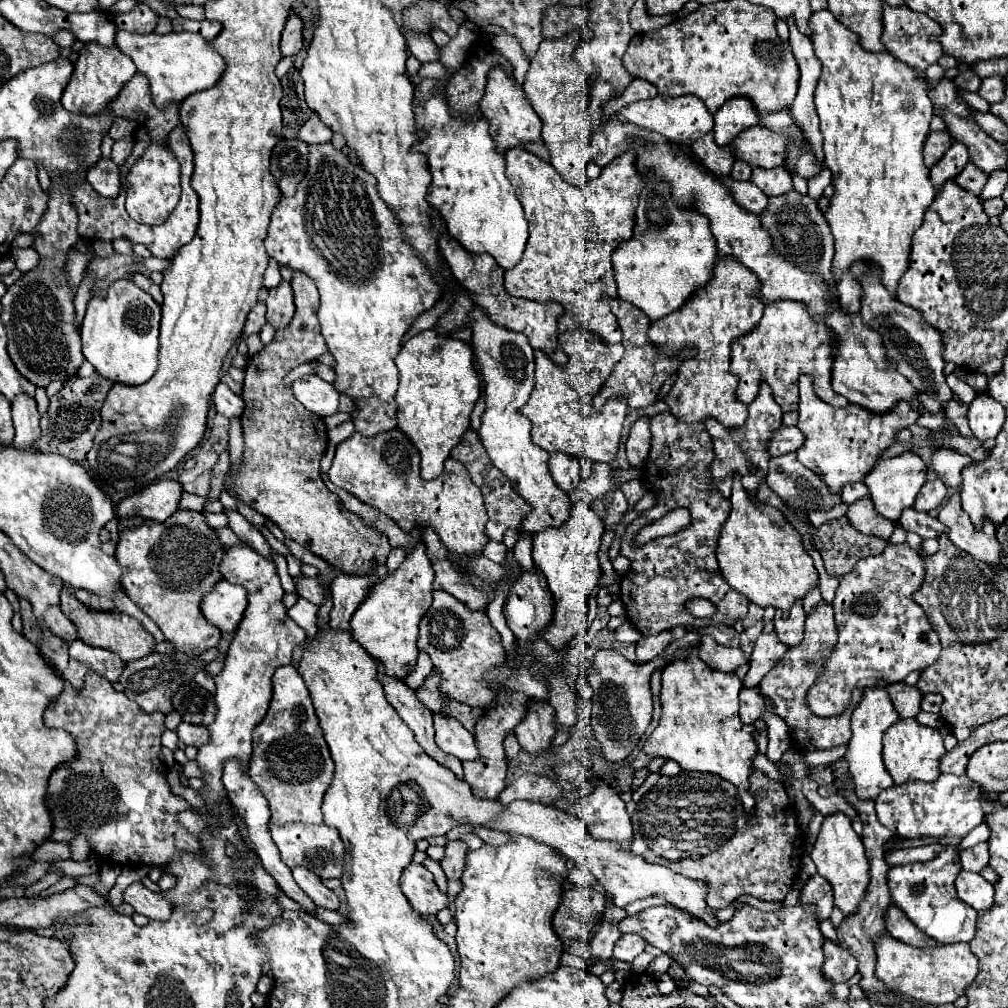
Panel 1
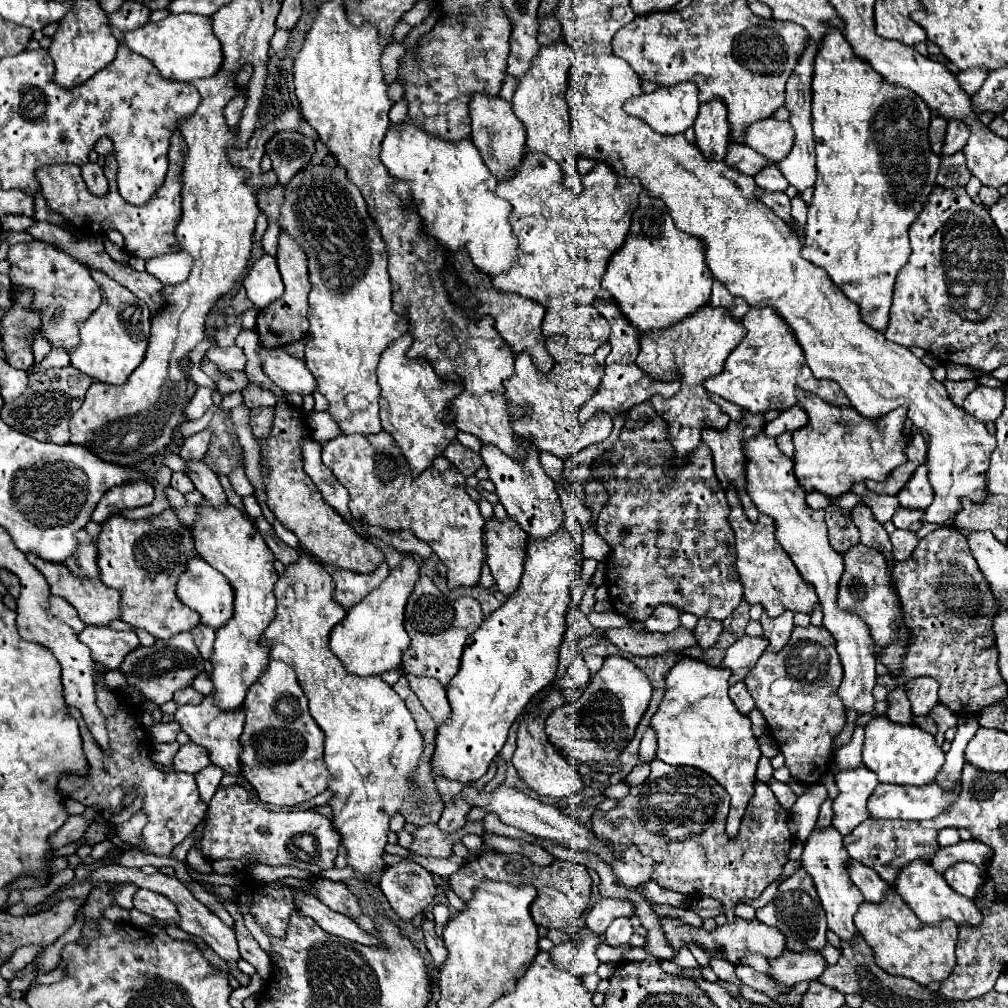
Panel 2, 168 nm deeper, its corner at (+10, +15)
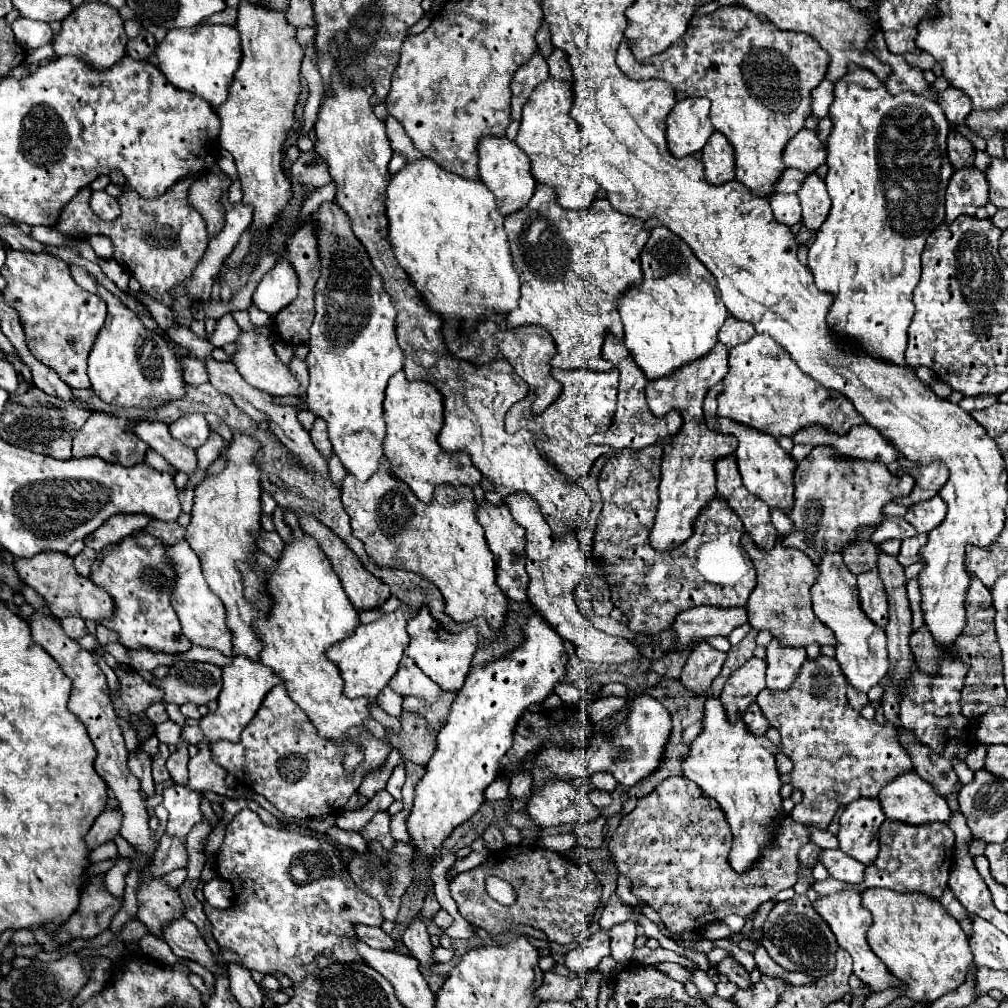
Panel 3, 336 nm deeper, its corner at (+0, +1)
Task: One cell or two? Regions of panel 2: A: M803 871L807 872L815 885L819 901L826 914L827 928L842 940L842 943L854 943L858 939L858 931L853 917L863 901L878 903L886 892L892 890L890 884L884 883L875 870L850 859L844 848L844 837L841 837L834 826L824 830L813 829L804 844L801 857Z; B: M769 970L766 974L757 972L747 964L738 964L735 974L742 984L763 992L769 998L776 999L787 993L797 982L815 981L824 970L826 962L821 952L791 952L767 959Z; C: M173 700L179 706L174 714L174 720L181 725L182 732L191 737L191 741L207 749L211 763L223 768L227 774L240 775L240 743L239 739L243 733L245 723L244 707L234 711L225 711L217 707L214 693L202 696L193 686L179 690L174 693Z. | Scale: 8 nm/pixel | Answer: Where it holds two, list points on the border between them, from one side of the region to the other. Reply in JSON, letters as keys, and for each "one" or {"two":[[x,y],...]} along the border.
{"A":{"two":[[850,859],[845,864],[846,872],[850,877],[850,881],[865,900]]},"B":{"two":[[765,975],[776,983],[789,987]]},"C":{"two":[[203,696],[198,703],[179,706]]}}

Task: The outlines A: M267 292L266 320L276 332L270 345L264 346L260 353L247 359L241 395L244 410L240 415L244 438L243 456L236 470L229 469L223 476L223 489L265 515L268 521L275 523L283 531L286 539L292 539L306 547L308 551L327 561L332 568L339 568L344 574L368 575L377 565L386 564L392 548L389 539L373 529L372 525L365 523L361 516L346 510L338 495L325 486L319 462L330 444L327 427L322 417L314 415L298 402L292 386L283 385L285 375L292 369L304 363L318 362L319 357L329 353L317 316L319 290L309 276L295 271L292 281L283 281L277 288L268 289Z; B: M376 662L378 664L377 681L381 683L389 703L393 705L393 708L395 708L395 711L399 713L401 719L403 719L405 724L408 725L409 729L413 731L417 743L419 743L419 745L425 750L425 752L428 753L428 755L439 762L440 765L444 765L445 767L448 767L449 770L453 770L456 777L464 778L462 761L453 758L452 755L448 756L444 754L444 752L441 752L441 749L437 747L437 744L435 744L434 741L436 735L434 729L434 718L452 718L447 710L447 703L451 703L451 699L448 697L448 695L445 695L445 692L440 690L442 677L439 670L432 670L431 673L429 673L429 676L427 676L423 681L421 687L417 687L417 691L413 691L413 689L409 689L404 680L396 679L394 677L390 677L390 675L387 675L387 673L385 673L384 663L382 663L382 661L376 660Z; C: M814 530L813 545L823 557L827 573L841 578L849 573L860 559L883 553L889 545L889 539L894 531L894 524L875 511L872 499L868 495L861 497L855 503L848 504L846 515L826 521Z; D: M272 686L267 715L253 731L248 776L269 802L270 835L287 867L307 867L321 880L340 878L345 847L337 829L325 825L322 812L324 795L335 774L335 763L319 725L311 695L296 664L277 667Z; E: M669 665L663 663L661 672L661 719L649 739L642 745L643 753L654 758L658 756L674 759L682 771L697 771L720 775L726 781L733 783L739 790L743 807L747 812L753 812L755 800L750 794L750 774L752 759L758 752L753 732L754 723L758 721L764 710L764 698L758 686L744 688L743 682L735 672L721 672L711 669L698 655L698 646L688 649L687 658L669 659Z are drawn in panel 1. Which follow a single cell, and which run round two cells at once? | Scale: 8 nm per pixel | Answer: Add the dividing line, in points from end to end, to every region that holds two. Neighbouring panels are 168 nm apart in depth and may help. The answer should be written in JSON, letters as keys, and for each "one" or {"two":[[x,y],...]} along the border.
{"A":{"two":[[290,282],[295,307],[294,313],[286,326],[276,330]]},"B":{"two":[[415,691],[416,698],[435,716]]},"C":{"two":[[846,515],[848,521],[862,533],[881,536],[887,540]]},"D":{"two":[[323,822],[292,821],[284,824],[270,823]]},"E":{"two":[[743,688],[738,694],[738,716],[744,724],[753,726]]}}

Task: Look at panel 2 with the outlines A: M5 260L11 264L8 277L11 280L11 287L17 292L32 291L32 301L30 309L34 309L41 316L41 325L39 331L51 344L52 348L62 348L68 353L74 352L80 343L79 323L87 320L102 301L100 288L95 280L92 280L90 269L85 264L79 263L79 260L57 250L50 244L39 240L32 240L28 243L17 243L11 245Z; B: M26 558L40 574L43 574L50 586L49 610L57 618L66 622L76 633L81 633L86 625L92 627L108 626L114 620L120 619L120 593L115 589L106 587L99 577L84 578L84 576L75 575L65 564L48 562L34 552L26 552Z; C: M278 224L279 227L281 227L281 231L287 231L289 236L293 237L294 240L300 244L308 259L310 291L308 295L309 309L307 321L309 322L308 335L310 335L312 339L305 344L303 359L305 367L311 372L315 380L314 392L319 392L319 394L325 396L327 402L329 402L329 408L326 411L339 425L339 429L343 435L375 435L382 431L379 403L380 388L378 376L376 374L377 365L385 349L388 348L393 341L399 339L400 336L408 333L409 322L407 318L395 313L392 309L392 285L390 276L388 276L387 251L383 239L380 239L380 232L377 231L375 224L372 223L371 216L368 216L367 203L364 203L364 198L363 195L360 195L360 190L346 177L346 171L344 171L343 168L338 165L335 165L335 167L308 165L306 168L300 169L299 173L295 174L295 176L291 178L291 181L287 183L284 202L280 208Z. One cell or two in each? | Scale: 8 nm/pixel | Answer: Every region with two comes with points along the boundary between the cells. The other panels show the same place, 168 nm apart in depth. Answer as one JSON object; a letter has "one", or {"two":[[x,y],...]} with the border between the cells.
{"A":"one","B":{"two":[[50,595],[63,597],[74,608],[78,617],[86,624]]},"C":"one"}

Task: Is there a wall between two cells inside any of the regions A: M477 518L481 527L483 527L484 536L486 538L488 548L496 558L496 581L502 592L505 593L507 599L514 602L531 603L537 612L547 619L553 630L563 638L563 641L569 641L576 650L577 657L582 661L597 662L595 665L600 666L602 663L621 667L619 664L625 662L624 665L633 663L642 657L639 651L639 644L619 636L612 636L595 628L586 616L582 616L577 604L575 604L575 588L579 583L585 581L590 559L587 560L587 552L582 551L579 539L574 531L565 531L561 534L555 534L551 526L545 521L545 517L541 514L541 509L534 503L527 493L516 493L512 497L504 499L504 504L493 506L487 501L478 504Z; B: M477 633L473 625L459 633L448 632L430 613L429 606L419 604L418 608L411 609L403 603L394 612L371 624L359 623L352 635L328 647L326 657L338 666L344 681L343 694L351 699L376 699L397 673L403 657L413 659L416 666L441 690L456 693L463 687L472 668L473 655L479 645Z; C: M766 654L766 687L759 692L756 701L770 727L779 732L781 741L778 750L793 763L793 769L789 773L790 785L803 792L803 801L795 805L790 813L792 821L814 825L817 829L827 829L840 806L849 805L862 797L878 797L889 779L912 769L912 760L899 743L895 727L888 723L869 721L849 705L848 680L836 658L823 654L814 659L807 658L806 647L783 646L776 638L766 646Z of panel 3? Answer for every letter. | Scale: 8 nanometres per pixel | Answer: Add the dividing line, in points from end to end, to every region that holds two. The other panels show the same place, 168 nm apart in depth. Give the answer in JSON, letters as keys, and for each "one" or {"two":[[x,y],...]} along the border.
{"A":{"two":[[504,503],[510,515],[525,531],[524,562],[528,577],[528,602]]},"B":{"two":[[418,608],[405,626],[409,636],[409,643],[403,650],[404,656]]},"C":{"two":[[807,658],[800,665],[792,684],[786,689],[770,689],[766,687]]}}

